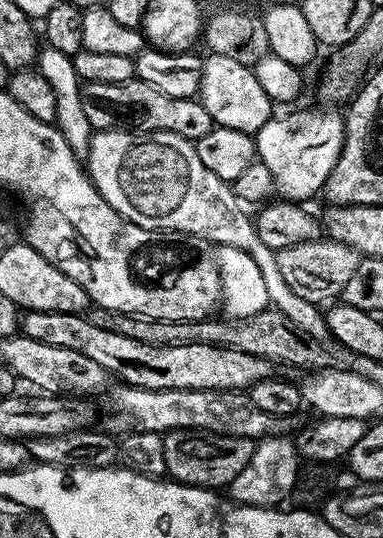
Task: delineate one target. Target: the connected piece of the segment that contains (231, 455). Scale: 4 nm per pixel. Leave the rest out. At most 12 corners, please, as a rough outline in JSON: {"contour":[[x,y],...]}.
{"contour":[[209,430],[162,435],[166,474],[226,488],[255,439]]}

